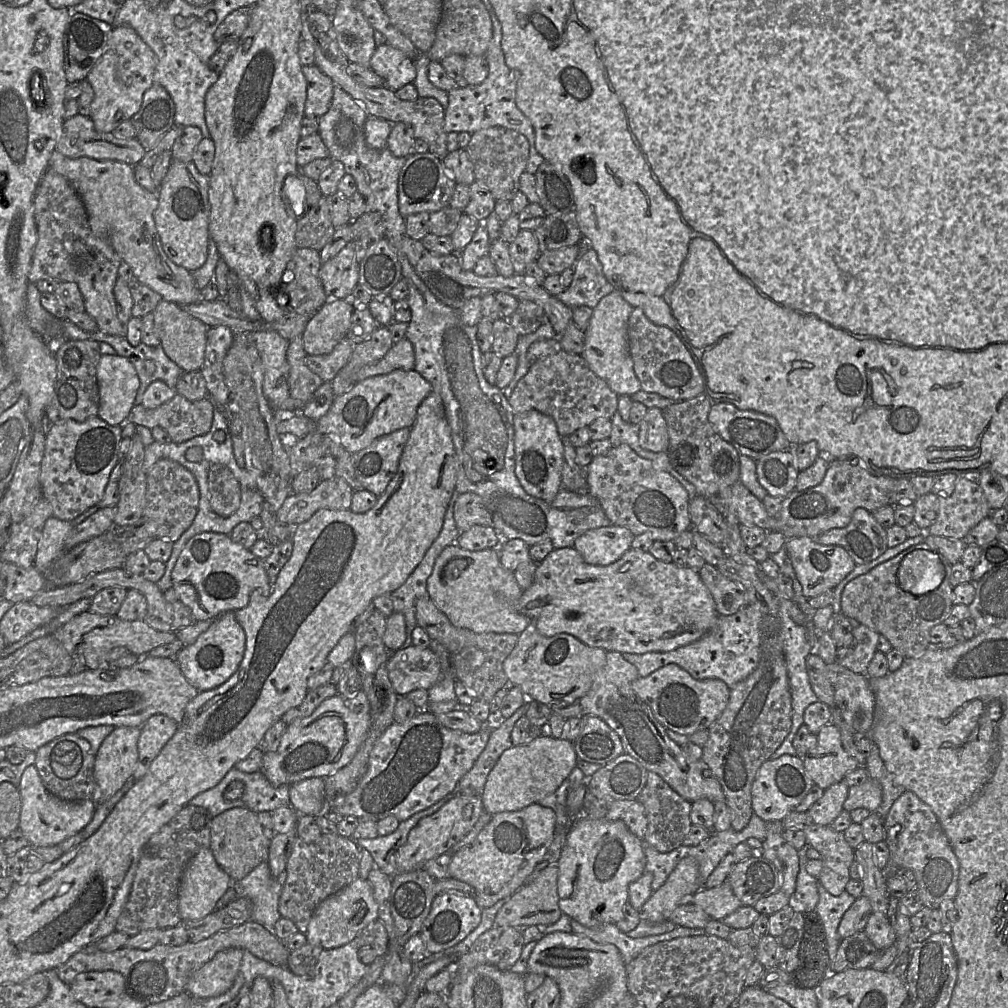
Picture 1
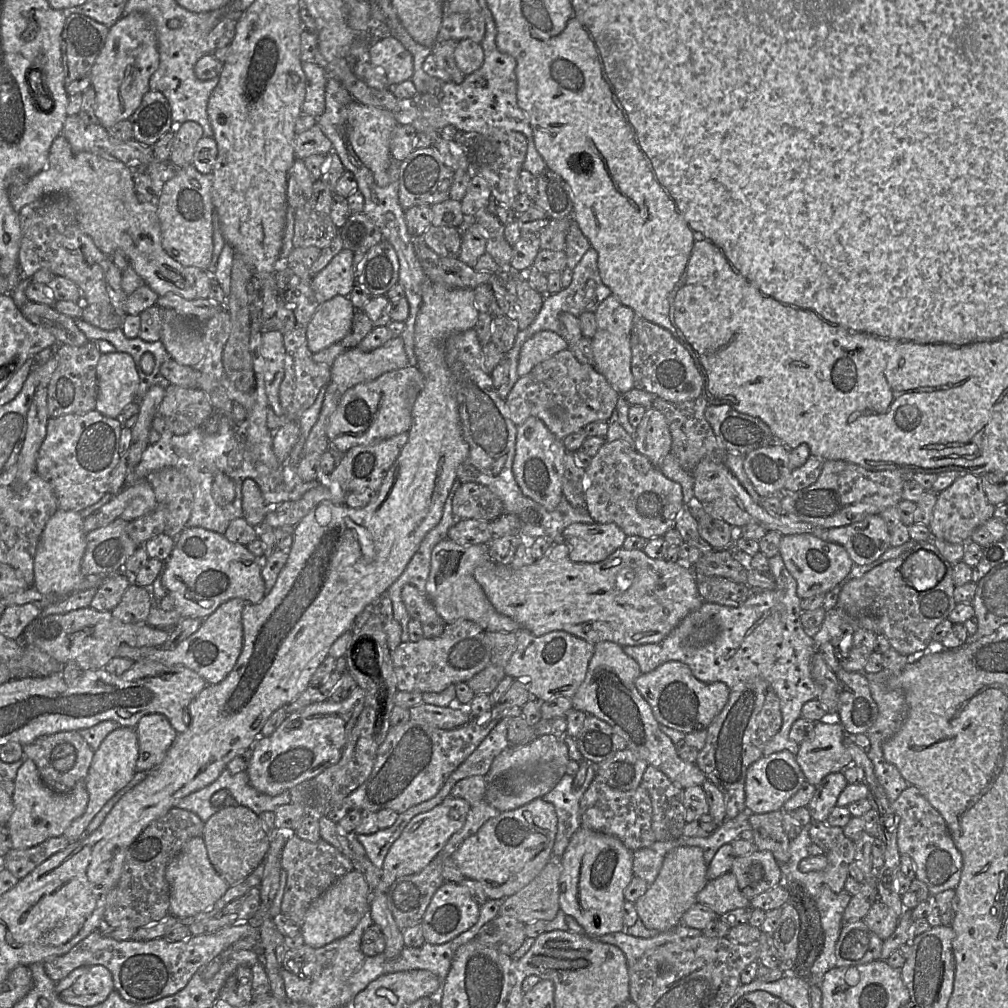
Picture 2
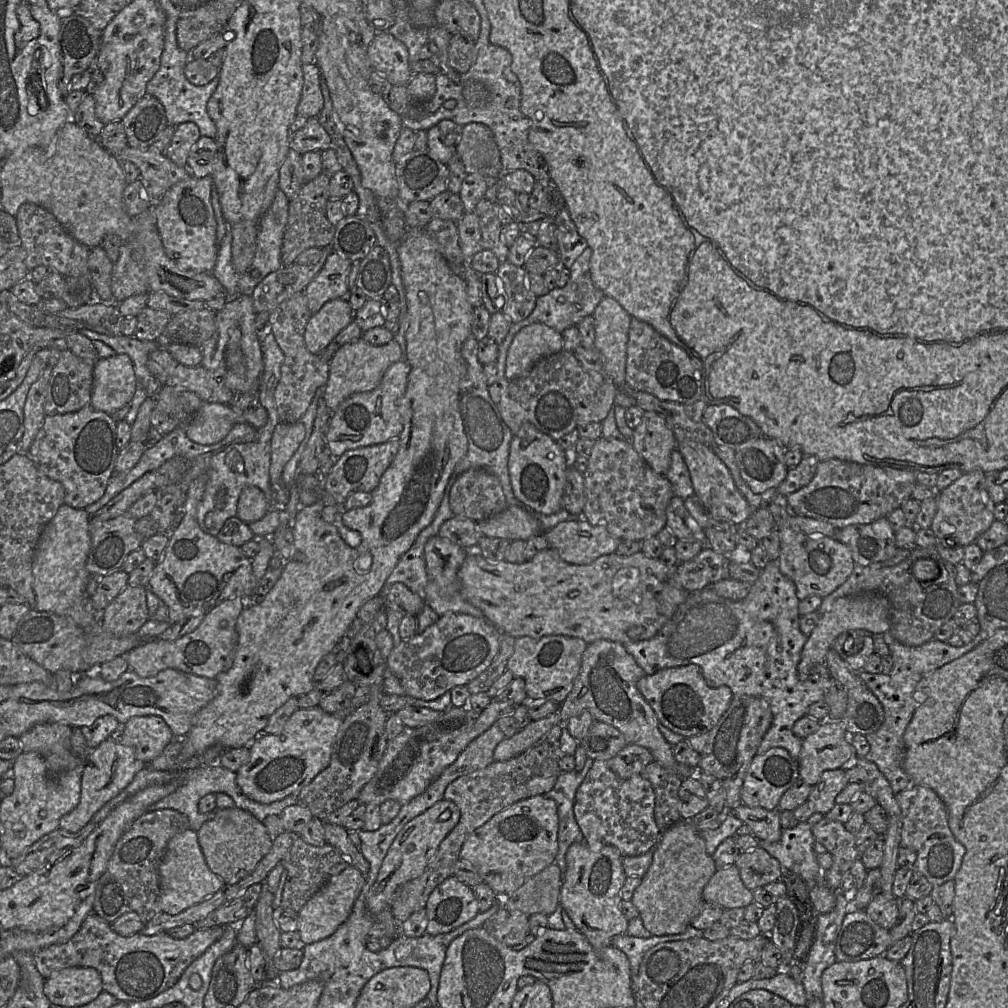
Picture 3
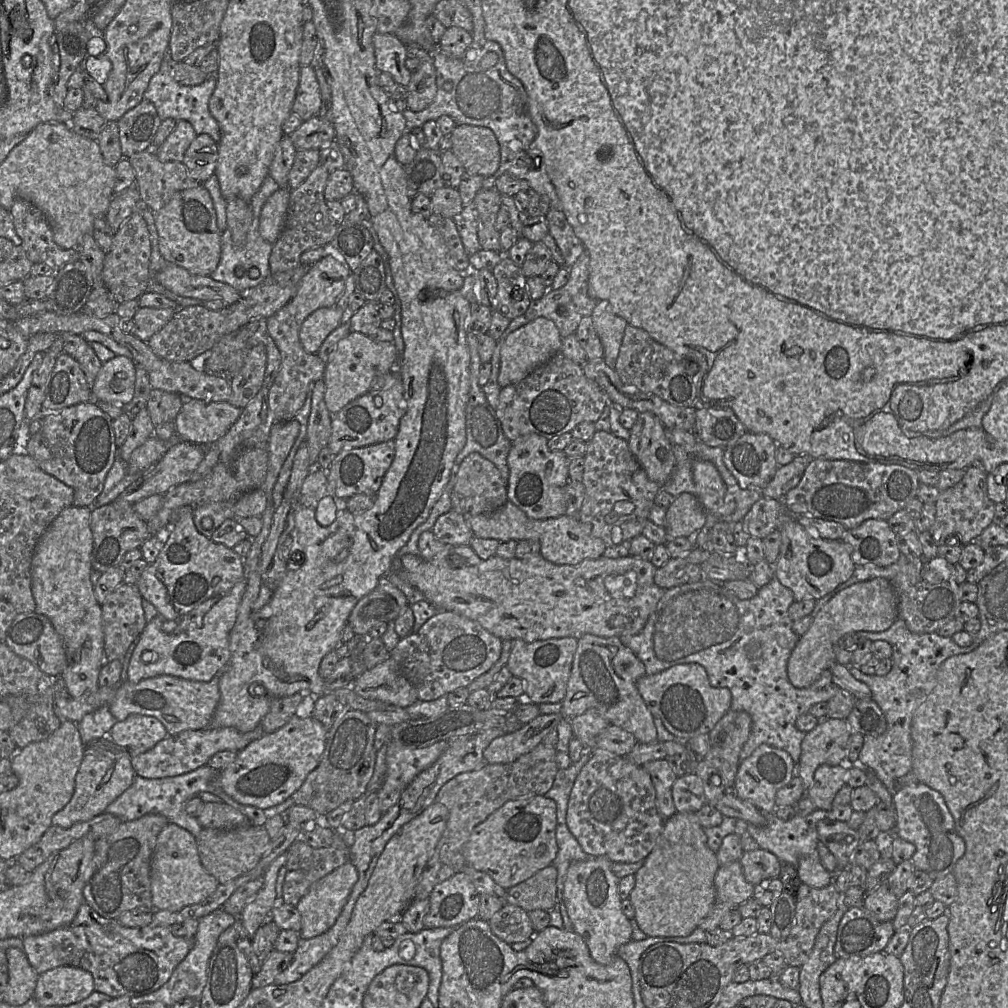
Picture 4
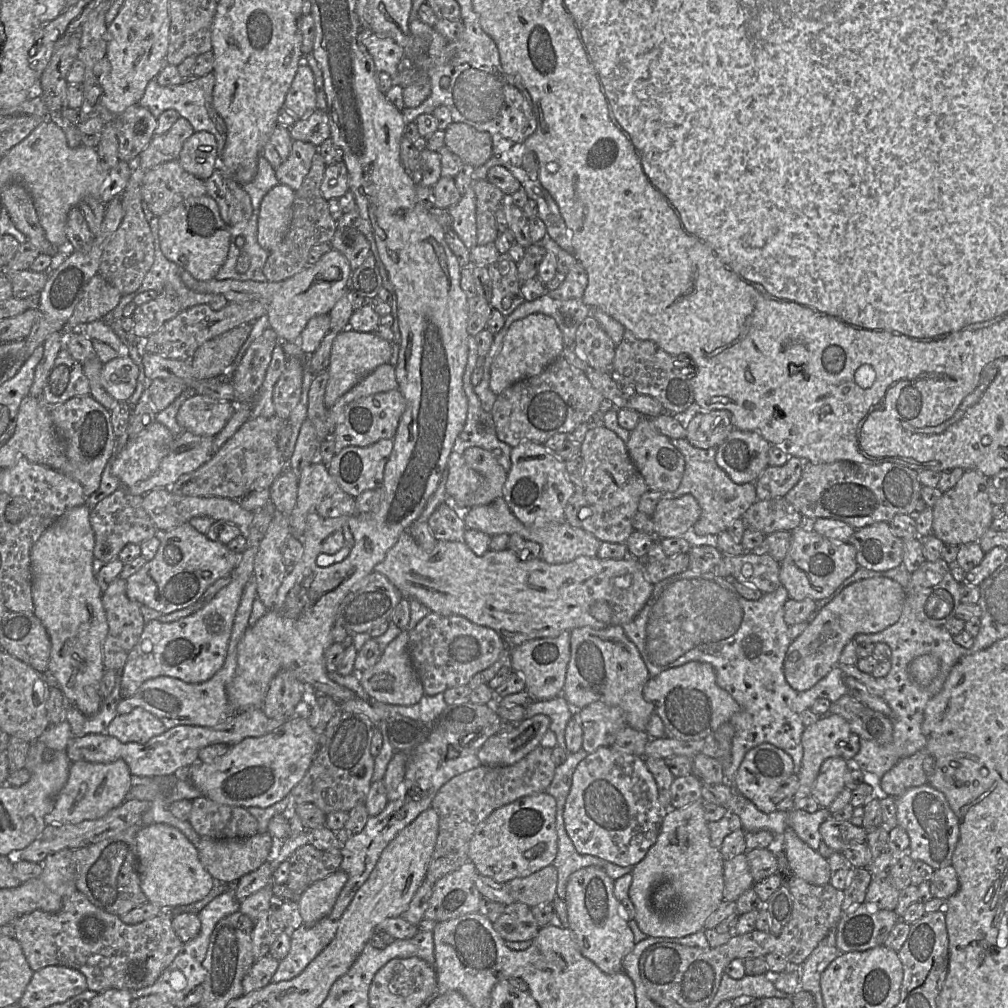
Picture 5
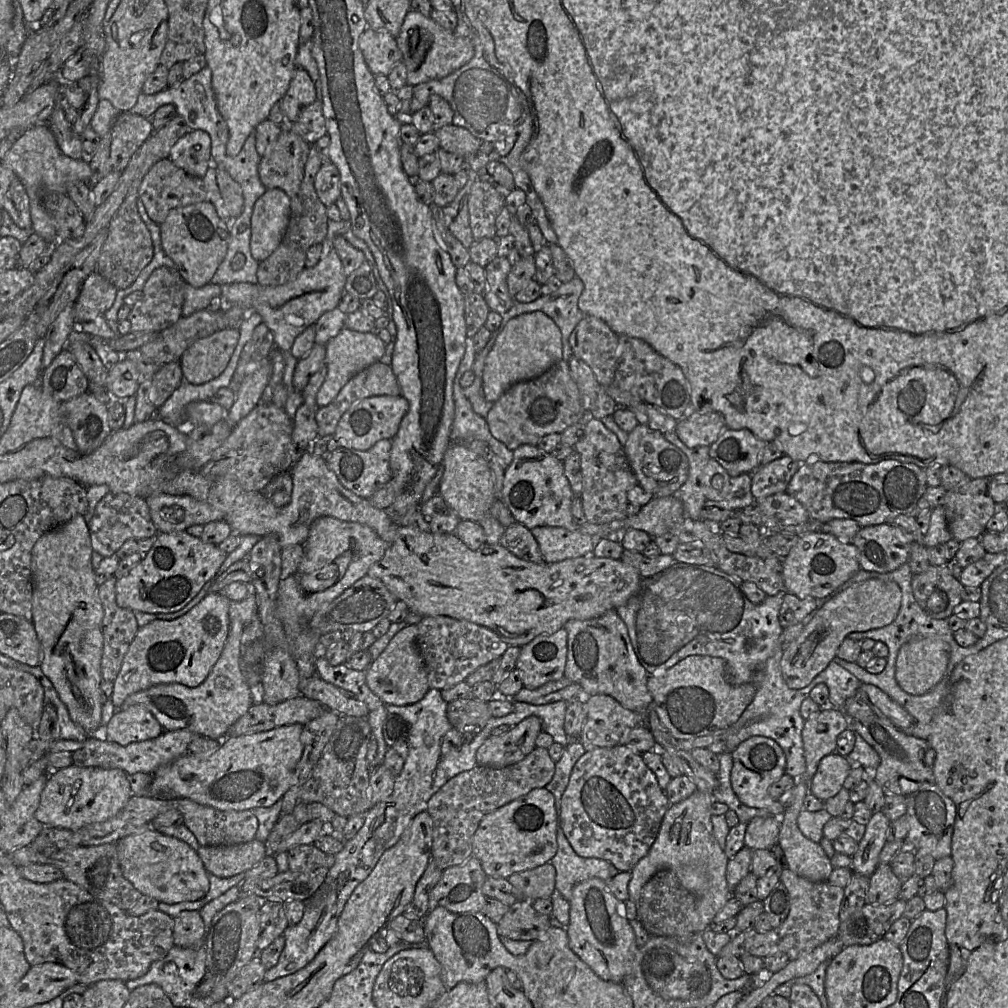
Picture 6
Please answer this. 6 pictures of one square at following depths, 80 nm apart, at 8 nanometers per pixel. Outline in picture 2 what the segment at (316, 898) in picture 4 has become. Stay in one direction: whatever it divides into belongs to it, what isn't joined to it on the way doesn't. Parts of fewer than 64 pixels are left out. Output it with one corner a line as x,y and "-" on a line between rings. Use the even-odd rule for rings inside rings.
354,869
341,876
307,909
300,928
304,944
320,948
350,934
370,909
370,898
371,889
362,873

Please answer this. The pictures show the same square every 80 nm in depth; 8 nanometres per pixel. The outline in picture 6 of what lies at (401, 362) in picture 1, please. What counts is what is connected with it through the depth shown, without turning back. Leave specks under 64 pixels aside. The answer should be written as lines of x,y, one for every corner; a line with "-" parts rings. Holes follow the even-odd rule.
344,327
339,334
326,344
326,363
328,372
317,393
317,405
319,407
329,405
354,375
380,361
385,353
385,349
386,343
374,332
359,332

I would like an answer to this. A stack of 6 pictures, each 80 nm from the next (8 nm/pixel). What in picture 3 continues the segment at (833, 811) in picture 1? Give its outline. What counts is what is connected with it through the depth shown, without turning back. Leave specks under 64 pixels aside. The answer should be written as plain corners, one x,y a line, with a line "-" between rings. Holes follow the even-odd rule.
834,769
824,771
818,783
811,786
808,803
814,812
826,815
836,804
836,796
848,784
845,771

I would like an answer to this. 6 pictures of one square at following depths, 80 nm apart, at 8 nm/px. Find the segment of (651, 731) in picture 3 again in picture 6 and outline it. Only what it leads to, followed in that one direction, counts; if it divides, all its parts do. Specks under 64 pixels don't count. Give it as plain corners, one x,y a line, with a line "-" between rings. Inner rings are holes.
609,610
602,616
590,620
570,620
564,625
563,629
565,629
568,634
568,655
564,677
578,683
587,696
599,694
609,695
626,709
637,712
646,719
646,714
653,700
647,689
649,674
639,663
627,627
617,610

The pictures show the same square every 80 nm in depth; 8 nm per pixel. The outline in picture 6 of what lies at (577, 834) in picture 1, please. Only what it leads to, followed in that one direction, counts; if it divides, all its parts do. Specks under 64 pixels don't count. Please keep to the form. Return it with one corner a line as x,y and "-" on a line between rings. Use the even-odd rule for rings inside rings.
591,878
576,884
570,900
570,921
566,928
571,950
601,979
614,983
622,983
630,972
635,954
638,950
634,930
623,916
619,901
608,890
606,882
599,878

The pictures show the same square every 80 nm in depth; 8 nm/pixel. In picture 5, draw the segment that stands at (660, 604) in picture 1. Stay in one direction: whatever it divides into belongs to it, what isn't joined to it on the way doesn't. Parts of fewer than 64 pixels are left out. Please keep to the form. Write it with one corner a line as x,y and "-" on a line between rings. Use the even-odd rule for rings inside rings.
408,531
400,534
397,543
387,552
386,557
374,567
374,572
378,572
389,579
389,581
401,592
403,598
417,600
430,612
449,616
459,615
465,617
474,624
493,629
504,641
506,647
513,648
529,640
536,638
557,637
564,631
571,631
575,628
590,627
603,629
610,626
623,626
631,622
644,608
651,597
654,585
648,581
643,559
627,557
622,560
600,559
596,557
581,556
566,564
548,564
541,558
529,561
522,561
516,553
511,550
493,551
489,549
484,555
477,556
465,542
458,541
438,541
435,547
426,551
422,549

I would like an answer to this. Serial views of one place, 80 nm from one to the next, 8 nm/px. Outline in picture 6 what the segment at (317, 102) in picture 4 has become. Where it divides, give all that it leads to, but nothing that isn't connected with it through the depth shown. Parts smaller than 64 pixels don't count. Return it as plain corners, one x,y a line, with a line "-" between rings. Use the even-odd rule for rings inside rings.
297,67
287,92
280,100
286,122
297,121
316,99
314,82
305,69

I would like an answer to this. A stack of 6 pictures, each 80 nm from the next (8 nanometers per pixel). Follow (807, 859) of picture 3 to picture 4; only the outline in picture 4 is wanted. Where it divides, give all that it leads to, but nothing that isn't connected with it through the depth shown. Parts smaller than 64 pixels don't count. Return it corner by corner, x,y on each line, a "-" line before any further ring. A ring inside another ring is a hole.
816,809
807,816
796,814
789,820
781,820
775,814
764,814
766,823
763,826
748,823
747,834
758,843
760,849
771,852
781,863
788,863
796,868
802,857
809,857
814,860
821,859
817,851
819,838
816,827
820,820
827,818
827,813
828,811

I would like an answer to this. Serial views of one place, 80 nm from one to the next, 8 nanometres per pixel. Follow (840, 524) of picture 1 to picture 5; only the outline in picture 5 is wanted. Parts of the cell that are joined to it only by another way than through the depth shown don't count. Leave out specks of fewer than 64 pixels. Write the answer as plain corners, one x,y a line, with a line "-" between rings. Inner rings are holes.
806,462
800,480
784,498
805,520
830,518
843,521
857,530
876,522
889,523
896,514
909,515
921,498
921,488
918,471
902,464

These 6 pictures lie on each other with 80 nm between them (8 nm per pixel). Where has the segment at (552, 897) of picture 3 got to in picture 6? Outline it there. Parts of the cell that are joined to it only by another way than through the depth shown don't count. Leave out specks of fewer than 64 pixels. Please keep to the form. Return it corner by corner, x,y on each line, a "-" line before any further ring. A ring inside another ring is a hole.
547,862
530,870
513,873
507,880
523,893
524,900
551,898
556,889
556,869
551,862

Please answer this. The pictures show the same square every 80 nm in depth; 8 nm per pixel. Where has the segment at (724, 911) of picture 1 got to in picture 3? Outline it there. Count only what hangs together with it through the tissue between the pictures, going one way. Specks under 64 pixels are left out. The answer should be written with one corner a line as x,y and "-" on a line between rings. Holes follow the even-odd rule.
735,864
717,870
704,887
702,895
705,902
718,904
724,909
745,908
753,902
753,891
745,887

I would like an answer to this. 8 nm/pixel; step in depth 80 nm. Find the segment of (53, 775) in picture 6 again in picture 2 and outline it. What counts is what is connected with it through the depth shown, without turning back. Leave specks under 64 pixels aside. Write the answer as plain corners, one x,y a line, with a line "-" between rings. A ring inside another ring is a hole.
120,726
113,730
102,741
98,749
94,751
94,756
85,780
85,787
89,794
87,808
84,814
75,819
63,834
71,843
80,840
86,834
88,825
105,803
131,781
137,772
136,762
138,755
138,738
133,727

